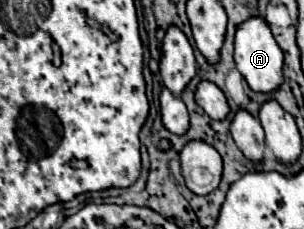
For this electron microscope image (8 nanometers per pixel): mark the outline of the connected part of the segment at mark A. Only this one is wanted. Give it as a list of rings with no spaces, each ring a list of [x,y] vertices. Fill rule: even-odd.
[[[251,16],[251,20],[245,20],[235,30],[235,64],[243,74],[243,78],[247,80],[247,84],[251,86],[251,90],[255,92],[273,92],[283,82],[283,74],[281,74],[283,52],[263,18]]]

